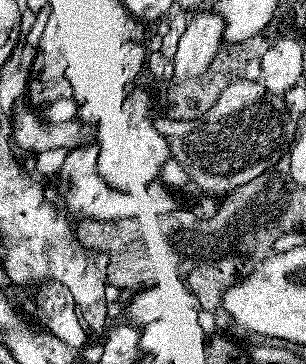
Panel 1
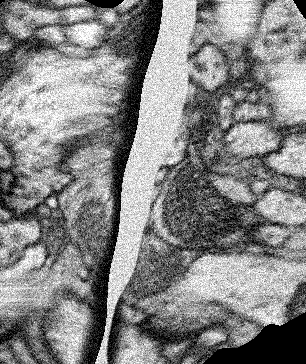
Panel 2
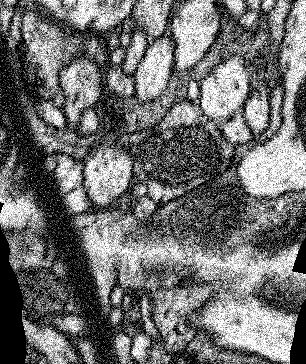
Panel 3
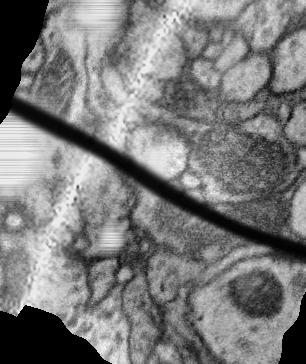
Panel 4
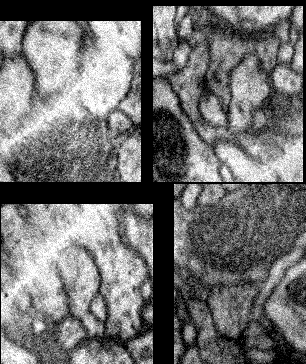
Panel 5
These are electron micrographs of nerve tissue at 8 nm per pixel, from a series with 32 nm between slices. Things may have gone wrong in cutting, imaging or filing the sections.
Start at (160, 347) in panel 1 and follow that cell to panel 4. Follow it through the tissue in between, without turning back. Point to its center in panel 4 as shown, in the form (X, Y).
(124, 275)

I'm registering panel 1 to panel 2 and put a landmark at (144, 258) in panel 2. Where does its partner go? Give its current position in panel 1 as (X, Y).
(245, 210)

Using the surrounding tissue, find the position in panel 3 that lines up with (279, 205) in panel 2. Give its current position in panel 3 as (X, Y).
(214, 96)

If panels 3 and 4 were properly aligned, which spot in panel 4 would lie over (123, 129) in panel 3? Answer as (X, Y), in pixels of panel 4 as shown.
(195, 113)

